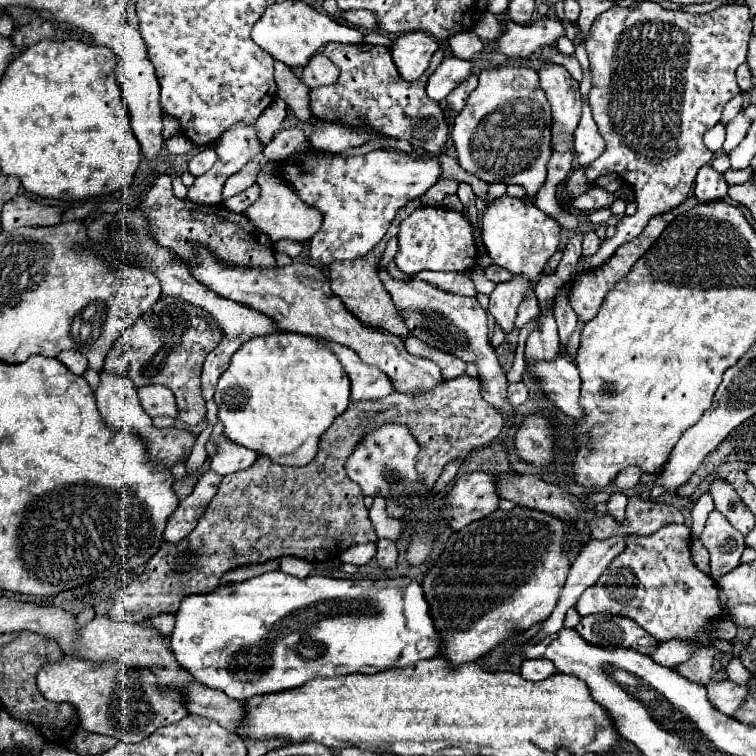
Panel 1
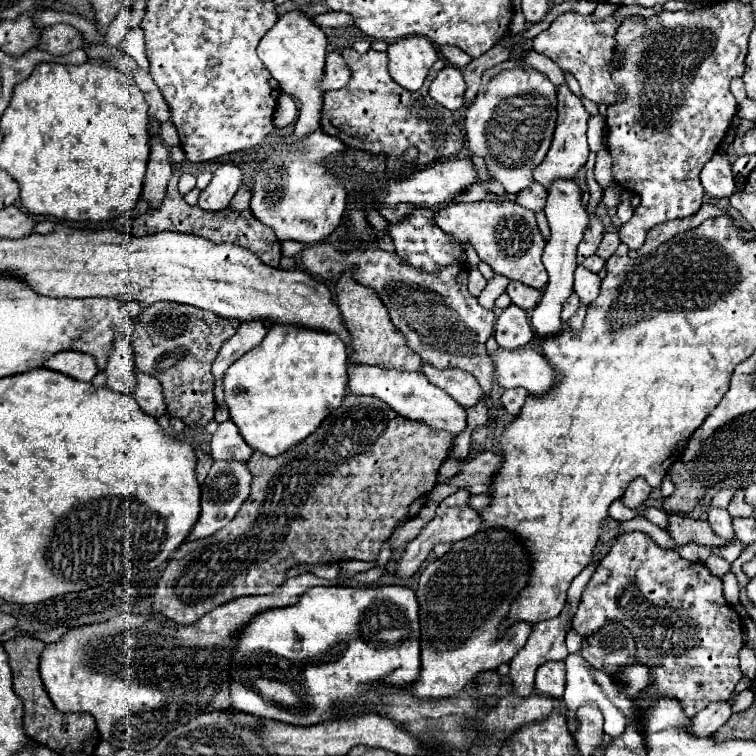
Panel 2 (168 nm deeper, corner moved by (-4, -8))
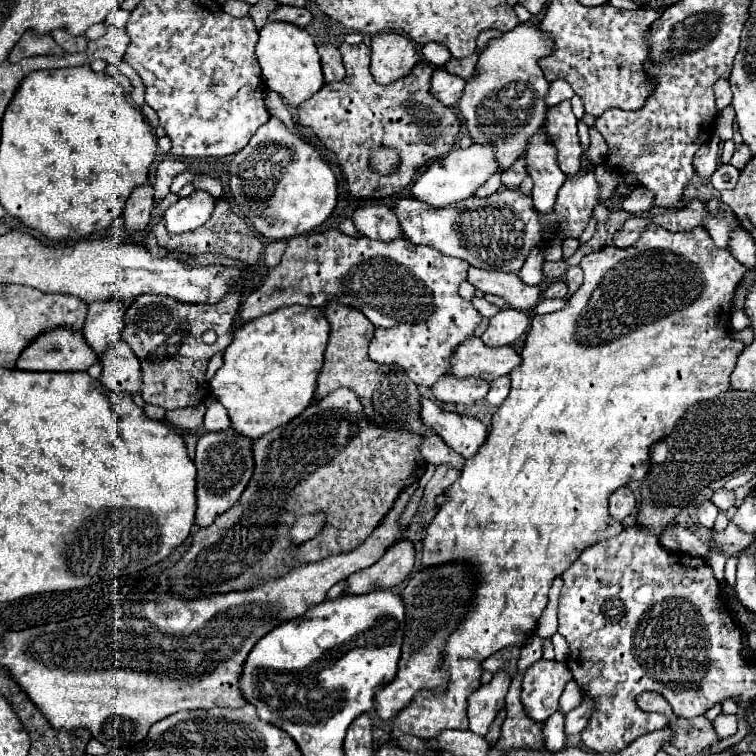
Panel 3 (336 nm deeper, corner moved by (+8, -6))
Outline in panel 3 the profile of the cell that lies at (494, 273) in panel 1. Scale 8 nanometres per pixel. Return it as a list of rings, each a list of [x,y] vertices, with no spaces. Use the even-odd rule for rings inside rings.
[[[470,268],[467,280],[470,280],[470,284],[476,290],[480,290],[484,294],[502,296],[508,306],[518,308],[518,310],[534,308],[540,302],[540,288],[522,284],[522,280],[516,274]]]

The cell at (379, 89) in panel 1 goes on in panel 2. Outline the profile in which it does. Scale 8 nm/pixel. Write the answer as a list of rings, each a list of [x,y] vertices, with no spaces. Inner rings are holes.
[[[346,48],[342,58],[352,72],[350,82],[338,92],[326,92],[322,104],[322,128],[330,136],[338,136],[348,148],[388,156],[386,160],[390,172],[402,170],[404,162],[400,162],[400,156],[408,146],[416,146],[420,150],[414,162],[416,166],[428,166],[460,150],[464,136],[458,130],[452,112],[428,96],[428,86],[438,70],[446,64],[444,60],[438,60],[432,66],[424,88],[408,92],[390,78],[388,56],[384,52],[368,50],[366,54],[358,54],[356,50]]]

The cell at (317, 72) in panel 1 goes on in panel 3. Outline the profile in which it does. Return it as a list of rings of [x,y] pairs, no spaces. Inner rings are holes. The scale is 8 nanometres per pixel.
[[[322,44],[318,46],[318,52],[322,56],[322,72],[324,72],[324,80],[326,82],[340,82],[344,78],[344,66],[342,66],[342,58],[340,52],[334,44]]]

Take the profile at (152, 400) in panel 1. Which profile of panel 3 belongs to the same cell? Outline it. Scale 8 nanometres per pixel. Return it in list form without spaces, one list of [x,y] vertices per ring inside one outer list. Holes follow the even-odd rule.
[[[118,338],[102,354],[102,366],[102,382],[108,390],[124,390],[128,394],[140,392],[140,362],[124,338]]]

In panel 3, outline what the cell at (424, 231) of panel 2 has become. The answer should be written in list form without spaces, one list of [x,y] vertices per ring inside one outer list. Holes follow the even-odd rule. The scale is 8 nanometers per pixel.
[[[364,206],[352,214],[352,222],[356,230],[368,238],[392,240],[402,236],[400,226],[396,222],[396,214],[388,206]]]

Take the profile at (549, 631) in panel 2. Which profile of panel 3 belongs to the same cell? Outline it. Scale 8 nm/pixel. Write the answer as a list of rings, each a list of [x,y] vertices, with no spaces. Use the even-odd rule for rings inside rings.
[[[496,674],[490,684],[480,686],[470,698],[468,698],[468,720],[470,720],[470,732],[486,736],[492,720],[504,706],[504,698],[510,686],[510,678],[506,674]]]

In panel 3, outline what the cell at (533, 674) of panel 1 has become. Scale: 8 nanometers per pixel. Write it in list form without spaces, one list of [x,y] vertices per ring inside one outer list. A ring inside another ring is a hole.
[[[538,660],[534,662],[522,678],[522,706],[534,722],[544,722],[550,714],[558,710],[558,698],[572,680],[572,674],[564,662],[558,660]]]

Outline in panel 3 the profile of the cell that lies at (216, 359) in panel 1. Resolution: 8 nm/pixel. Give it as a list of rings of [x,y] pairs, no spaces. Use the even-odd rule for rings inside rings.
[[[338,230],[302,234],[286,242],[282,262],[270,268],[260,284],[246,296],[242,310],[234,322],[234,330],[242,322],[274,312],[280,306],[302,304],[326,308],[332,302],[340,302],[344,306],[360,310],[376,326],[376,336],[370,340],[368,350],[368,356],[374,362],[396,364],[408,374],[414,384],[432,386],[440,376],[444,376],[444,370],[448,370],[448,358],[452,358],[452,350],[460,342],[470,338],[482,320],[474,306],[458,294],[458,286],[466,280],[466,272],[468,262],[460,258],[450,258],[434,248],[410,246],[410,242],[404,238],[384,242],[366,236],[346,236]]]

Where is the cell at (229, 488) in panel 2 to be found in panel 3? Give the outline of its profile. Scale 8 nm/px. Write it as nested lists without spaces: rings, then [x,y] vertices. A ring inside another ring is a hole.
[[[234,428],[218,430],[218,432],[204,432],[196,444],[196,458],[194,464],[198,468],[196,478],[196,496],[198,496],[198,510],[196,510],[196,526],[210,526],[220,514],[230,510],[244,488],[248,486],[252,472],[254,472],[254,458],[252,458],[252,440],[236,432]]]

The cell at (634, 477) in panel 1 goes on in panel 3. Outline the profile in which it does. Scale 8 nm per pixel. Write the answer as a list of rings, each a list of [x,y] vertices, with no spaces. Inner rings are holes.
[[[620,488],[610,496],[610,516],[618,522],[622,522],[632,512],[634,506],[636,506],[636,500],[630,488]]]

